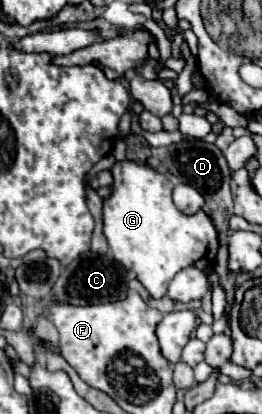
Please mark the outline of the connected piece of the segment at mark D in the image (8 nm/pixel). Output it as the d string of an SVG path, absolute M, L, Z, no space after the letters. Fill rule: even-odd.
M183 141L179 143L169 155L167 155L167 167L173 175L181 177L183 183L189 183L191 187L195 187L197 191L201 191L201 195L205 197L205 205L203 211L211 217L211 221L215 223L215 229L219 233L219 251L217 251L217 263L215 263L215 273L219 277L219 285L225 291L227 297L227 305L225 305L225 317L229 319L231 315L231 307L233 307L233 299L235 299L235 277L237 273L229 271L227 261L229 261L229 241L227 241L227 231L229 231L229 217L233 215L233 193L231 193L231 171L227 167L227 161L223 157L223 153L209 143L201 143L201 141Z

